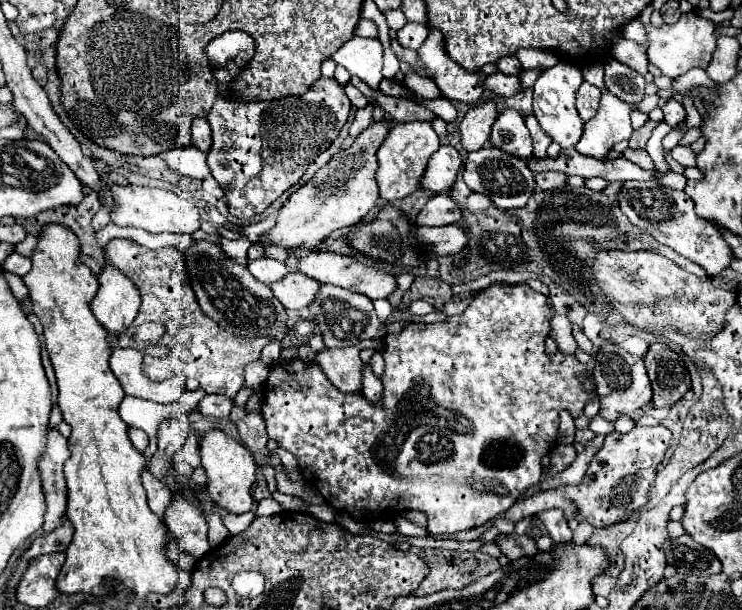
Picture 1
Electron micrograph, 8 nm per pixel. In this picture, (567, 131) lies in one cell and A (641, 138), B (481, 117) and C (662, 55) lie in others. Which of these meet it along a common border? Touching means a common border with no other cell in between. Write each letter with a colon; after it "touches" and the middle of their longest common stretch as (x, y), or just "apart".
A: apart
B: apart
C: apart

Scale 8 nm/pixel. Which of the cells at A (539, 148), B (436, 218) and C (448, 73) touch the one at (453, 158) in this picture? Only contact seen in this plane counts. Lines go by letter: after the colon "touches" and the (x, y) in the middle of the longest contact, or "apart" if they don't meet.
A: apart
B: touches (442, 192)
C: apart

